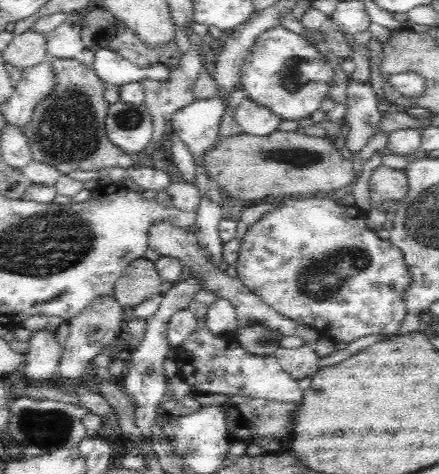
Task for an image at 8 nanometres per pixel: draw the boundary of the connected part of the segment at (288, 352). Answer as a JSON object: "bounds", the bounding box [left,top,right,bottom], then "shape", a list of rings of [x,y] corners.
{"bounds":[273,345,319,381],"shape":[[[302,345],[298,348],[285,349],[278,347],[273,355],[282,366],[297,381],[306,376],[314,375],[318,368],[319,356],[314,345]]]}

